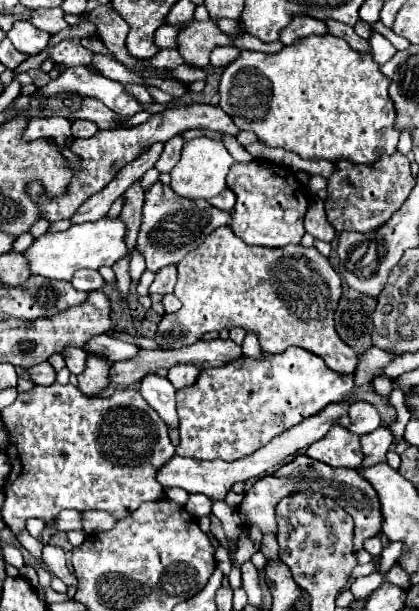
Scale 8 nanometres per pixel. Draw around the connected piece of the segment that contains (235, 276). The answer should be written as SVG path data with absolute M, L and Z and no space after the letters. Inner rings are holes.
M220 226L178 264L174 294L182 301L182 307L162 318L156 334L156 342L164 350L194 344L206 332L238 326L254 332L264 352L280 354L290 346L298 346L320 356L326 366L336 372L356 370L358 356L350 346L344 346L334 330L334 312L342 296L342 280L328 258L314 246L248 246L232 234L230 226Z

